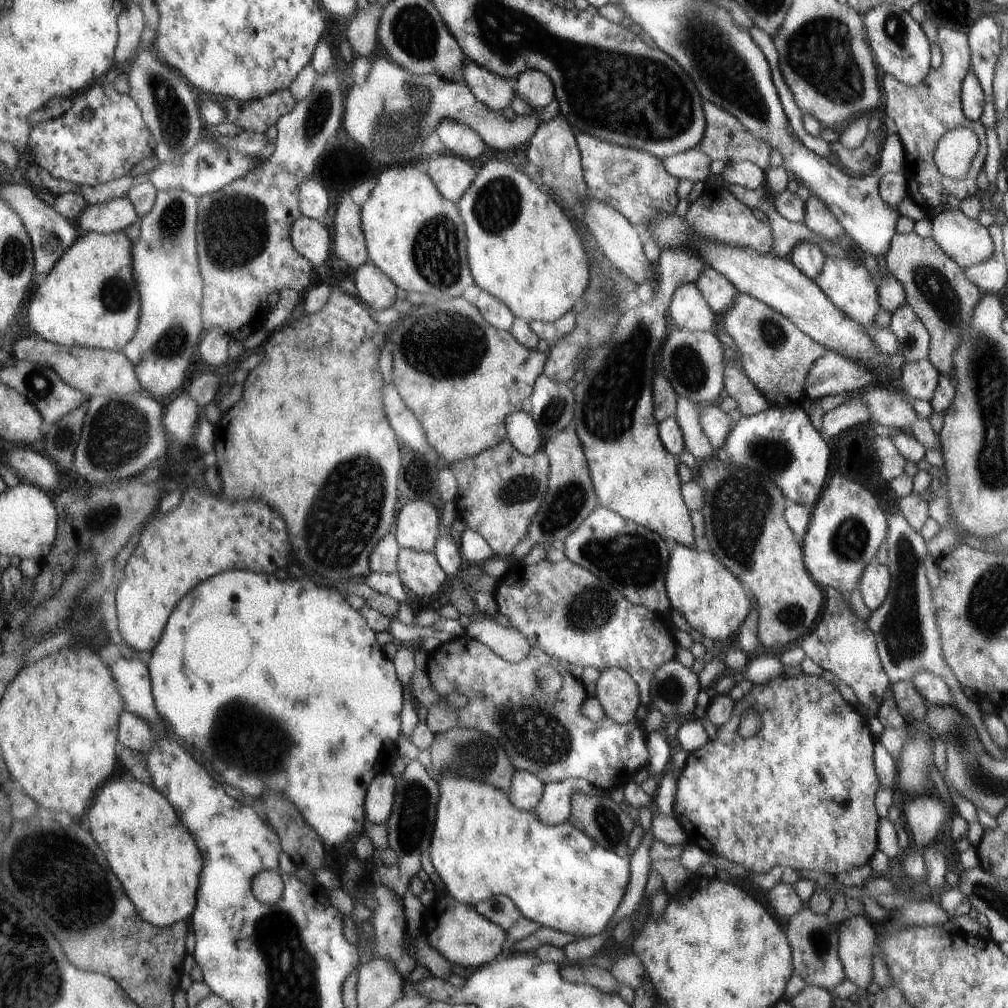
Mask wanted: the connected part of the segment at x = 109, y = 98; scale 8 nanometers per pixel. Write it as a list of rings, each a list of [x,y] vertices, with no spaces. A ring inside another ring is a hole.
[[[110,84],[106,86],[92,85],[85,94],[80,93],[73,98],[73,107],[59,119],[48,121],[46,124],[42,124],[42,126],[36,125],[32,129],[31,143],[28,148],[30,148],[35,155],[36,164],[49,170],[52,176],[60,178],[60,180],[66,180],[66,182],[78,183],[80,186],[83,184],[98,186],[98,184],[106,184],[106,182],[112,182],[112,180],[120,180],[121,176],[129,176],[130,172],[132,172],[132,168],[134,168],[136,164],[140,164],[142,160],[151,154],[156,154],[156,149],[152,150],[152,144],[156,146],[156,143],[154,133],[149,127],[149,123],[146,122],[145,115],[142,112],[141,106],[137,103],[137,100],[131,94],[121,94],[114,88],[114,85]],[[84,110],[90,110],[90,112],[92,112],[92,117],[89,120],[84,118]]]

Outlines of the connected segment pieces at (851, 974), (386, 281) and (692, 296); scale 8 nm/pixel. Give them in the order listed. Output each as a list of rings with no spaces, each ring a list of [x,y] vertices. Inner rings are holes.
[[[854,915],[838,923],[838,954],[845,972],[845,978],[856,986],[867,987],[871,980],[872,959],[879,937],[870,922],[861,915]]]
[[[370,261],[355,272],[358,294],[376,311],[390,310],[398,300],[398,285],[378,265]]]
[[[694,283],[682,285],[677,290],[670,312],[678,327],[692,332],[712,331],[716,320],[704,295]]]

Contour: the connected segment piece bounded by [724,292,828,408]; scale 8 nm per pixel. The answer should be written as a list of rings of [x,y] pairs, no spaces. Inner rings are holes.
[[[738,292],[731,308],[724,313],[724,328],[738,345],[737,356],[742,361],[744,374],[763,394],[769,406],[780,408],[801,408],[805,394],[804,383],[810,367],[828,350],[821,344],[806,336],[787,316],[770,308],[750,295]]]

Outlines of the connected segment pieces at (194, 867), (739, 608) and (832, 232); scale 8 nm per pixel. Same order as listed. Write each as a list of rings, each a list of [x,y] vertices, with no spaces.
[[[136,779],[131,782],[108,781],[102,787],[102,792],[98,792],[98,802],[94,802],[94,806],[90,808],[90,824],[94,836],[98,838],[98,844],[102,846],[102,850],[106,850],[114,872],[122,878],[122,882],[126,882],[130,898],[148,922],[162,928],[177,925],[179,922],[190,922],[198,908],[205,856],[185,819],[178,814],[177,807],[165,794],[154,784],[148,785]]]
[[[678,542],[672,543],[668,588],[672,608],[685,616],[687,622],[702,636],[711,638],[713,642],[726,642],[732,634],[736,634],[741,624],[748,620],[750,599],[746,595],[740,580],[711,551],[698,551]]]
[[[810,193],[805,202],[805,213],[803,223],[827,241],[832,242],[844,234],[845,228],[835,214],[814,193]]]

